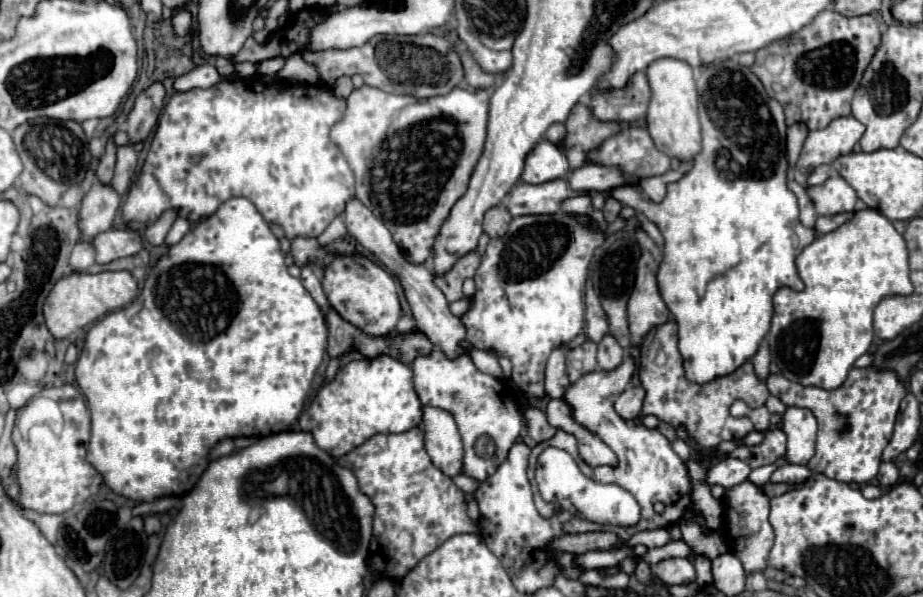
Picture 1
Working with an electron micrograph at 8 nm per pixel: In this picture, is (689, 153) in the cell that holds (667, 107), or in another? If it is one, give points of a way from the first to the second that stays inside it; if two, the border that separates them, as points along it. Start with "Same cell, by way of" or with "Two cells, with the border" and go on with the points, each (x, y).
Same cell, by way of (687, 152)

